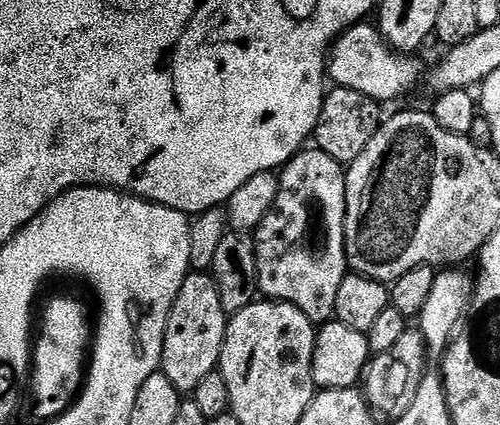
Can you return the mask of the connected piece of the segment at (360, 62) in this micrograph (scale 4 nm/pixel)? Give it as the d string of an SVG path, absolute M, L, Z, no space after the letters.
M372 21L357 22L333 43L327 59L327 78L334 87L351 88L363 92L363 96L374 98L379 104L386 104L416 88L421 78L421 66L413 58L416 57L394 50Z

